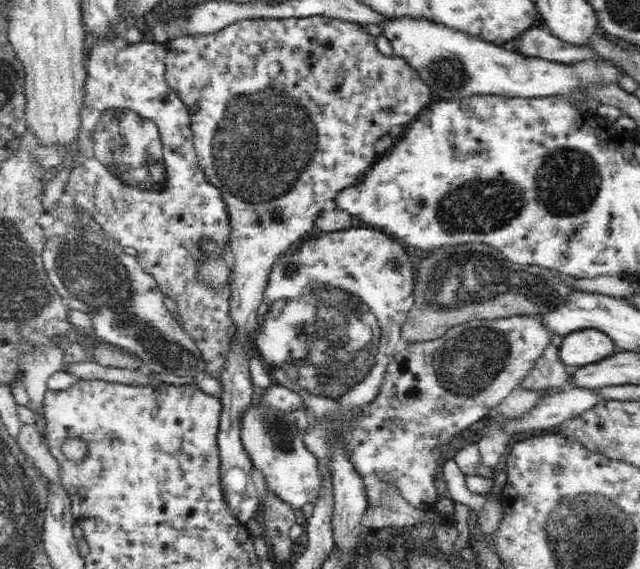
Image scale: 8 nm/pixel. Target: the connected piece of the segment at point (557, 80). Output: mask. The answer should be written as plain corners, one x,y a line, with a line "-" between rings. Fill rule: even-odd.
413,16
389,17
382,25
382,35
393,47
393,56
396,59
405,59
409,65
421,76
421,79
431,88
432,101
449,98
462,98
473,94
501,94
509,97
547,97
559,95
566,97
589,84
618,84
617,80
624,71
612,61
595,61
585,59
577,63
551,62
540,57
531,57
508,48
497,45
467,33
449,28
441,23
429,19
414,18

